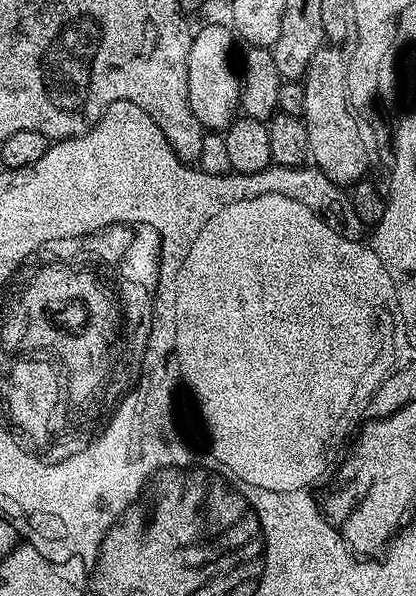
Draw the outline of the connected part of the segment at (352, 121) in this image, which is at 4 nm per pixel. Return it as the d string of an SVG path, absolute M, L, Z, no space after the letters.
M325 46L318 50L318 54L314 54L314 58L310 60L310 66L308 67L308 73L305 74L302 81L304 86L304 114L303 122L306 126L306 135L310 137L310 150L308 155L310 157L311 163L315 167L319 168L322 174L326 174L326 178L330 178L330 182L339 184L341 186L351 186L358 183L359 180L365 179L369 175L368 173L368 152L370 156L370 148L364 145L364 136L360 133L360 124L361 121L358 119L357 113L354 111L353 105L350 103L350 85L348 82L348 56L346 52L343 52L345 49L340 46Z

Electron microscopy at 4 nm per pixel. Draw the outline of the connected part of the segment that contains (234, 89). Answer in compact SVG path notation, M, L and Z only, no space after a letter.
M208 24L204 29L197 31L192 37L190 46L190 62L188 63L188 93L190 94L190 110L194 110L194 118L206 130L223 133L236 119L241 111L240 85L241 73L232 65L232 40L234 32L231 27L223 28L220 24Z

